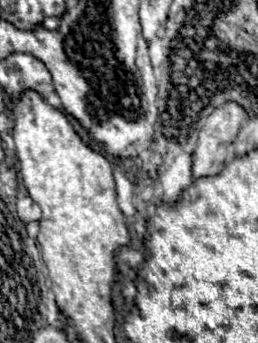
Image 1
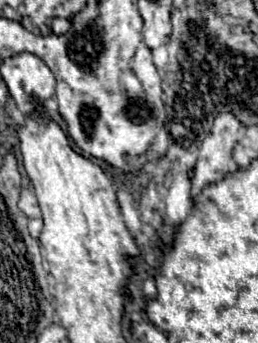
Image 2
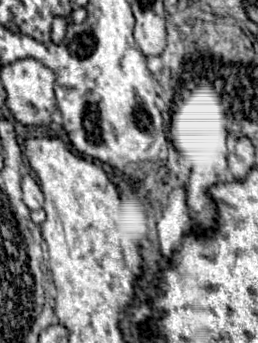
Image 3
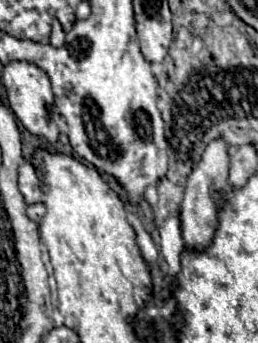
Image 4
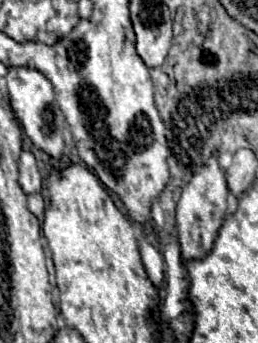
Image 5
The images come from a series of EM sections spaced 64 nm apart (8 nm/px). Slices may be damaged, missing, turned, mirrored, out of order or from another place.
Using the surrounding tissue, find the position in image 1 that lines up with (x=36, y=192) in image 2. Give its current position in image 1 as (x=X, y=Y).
(x=35, y=191)

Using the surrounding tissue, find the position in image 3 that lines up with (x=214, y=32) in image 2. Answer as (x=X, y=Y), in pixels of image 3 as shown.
(x=211, y=35)

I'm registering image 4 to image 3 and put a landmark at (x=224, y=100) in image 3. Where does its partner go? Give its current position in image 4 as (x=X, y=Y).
(x=229, y=99)

